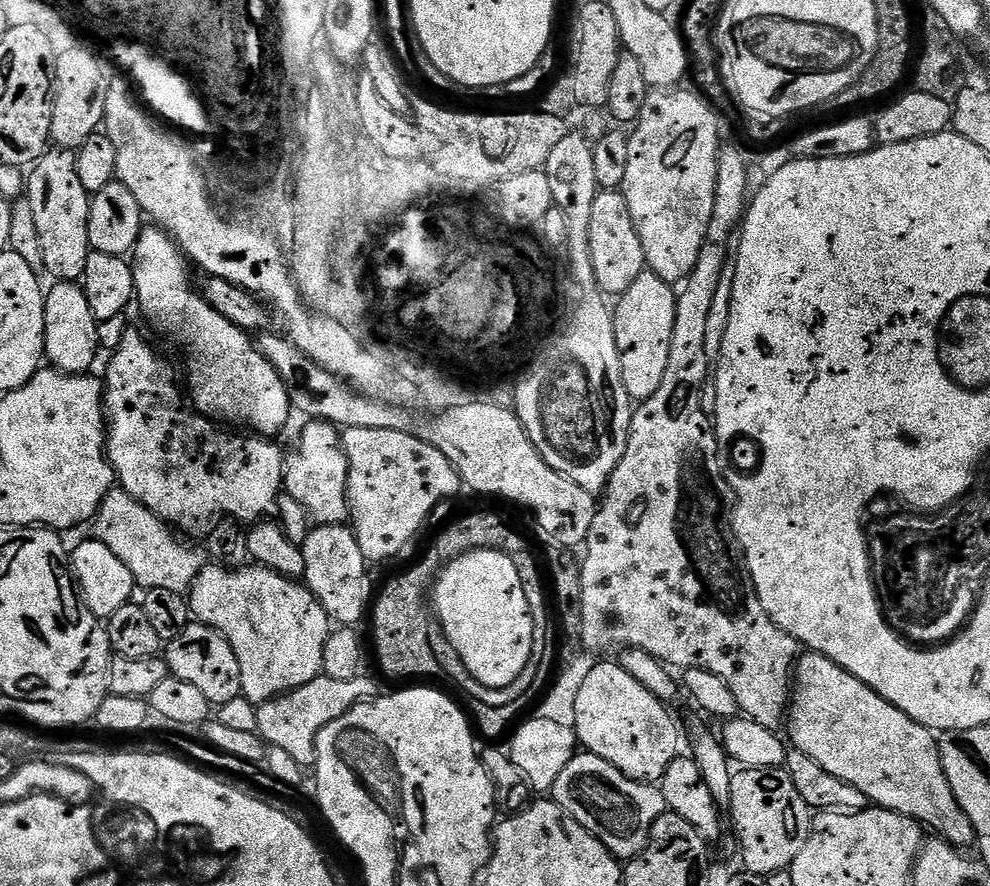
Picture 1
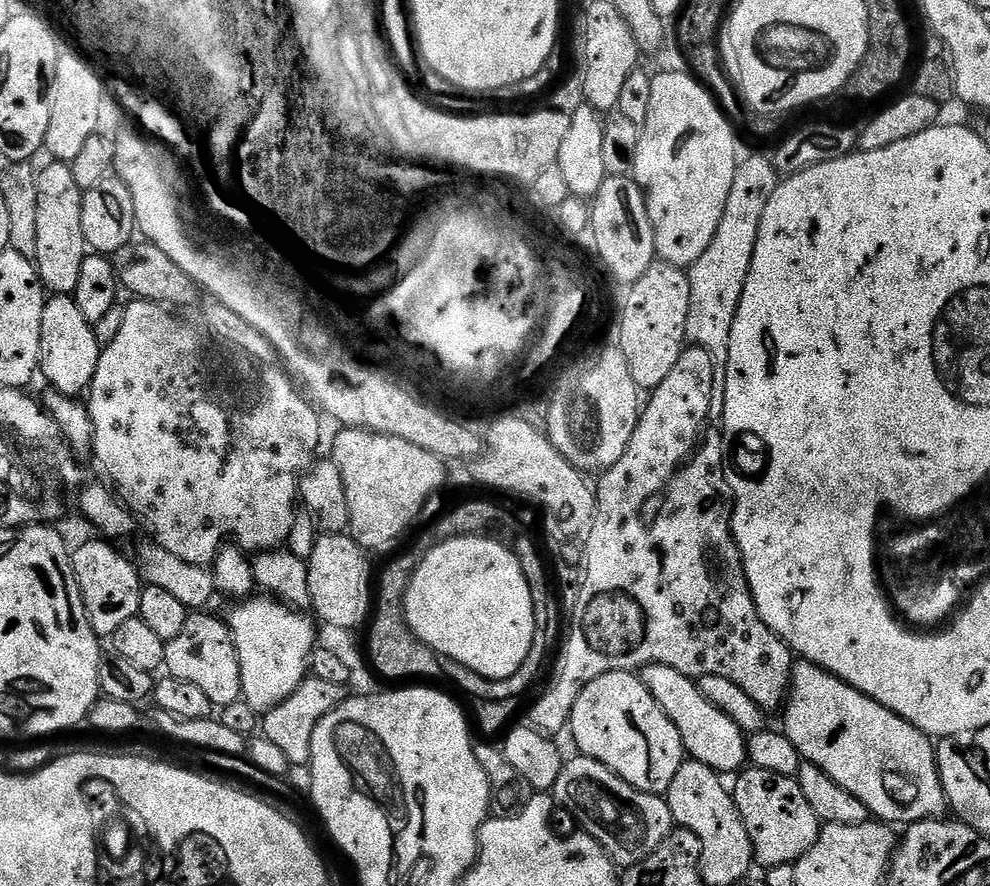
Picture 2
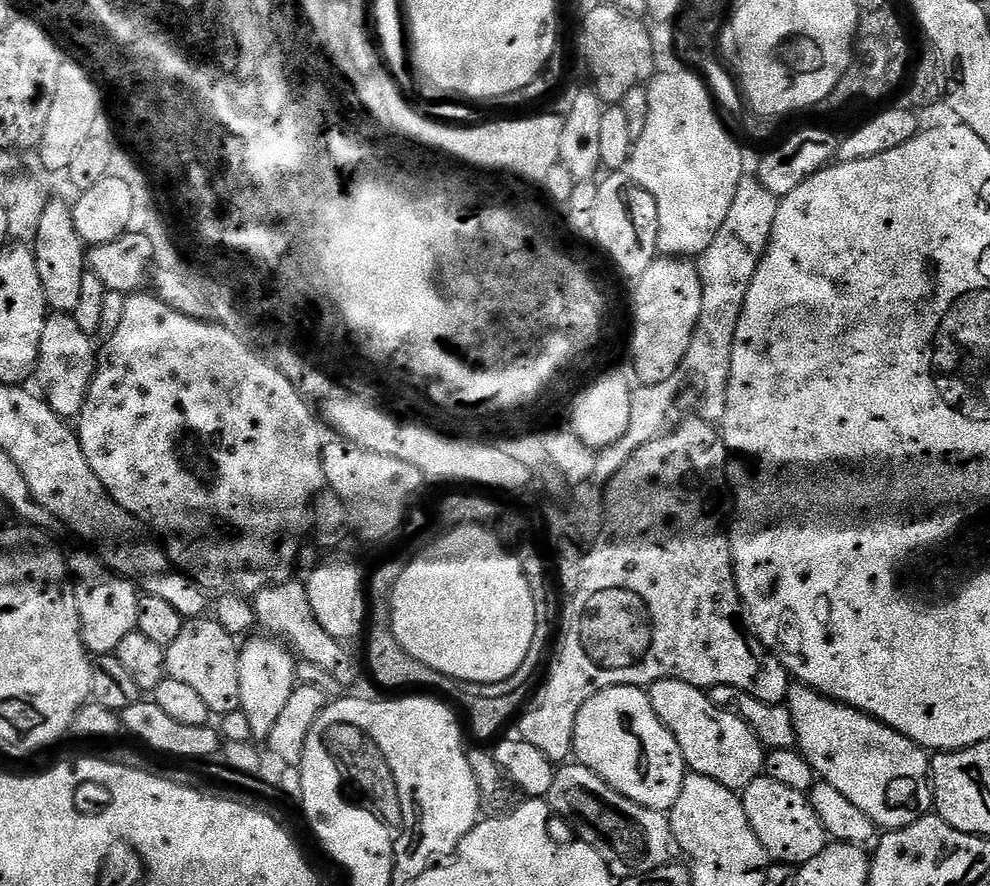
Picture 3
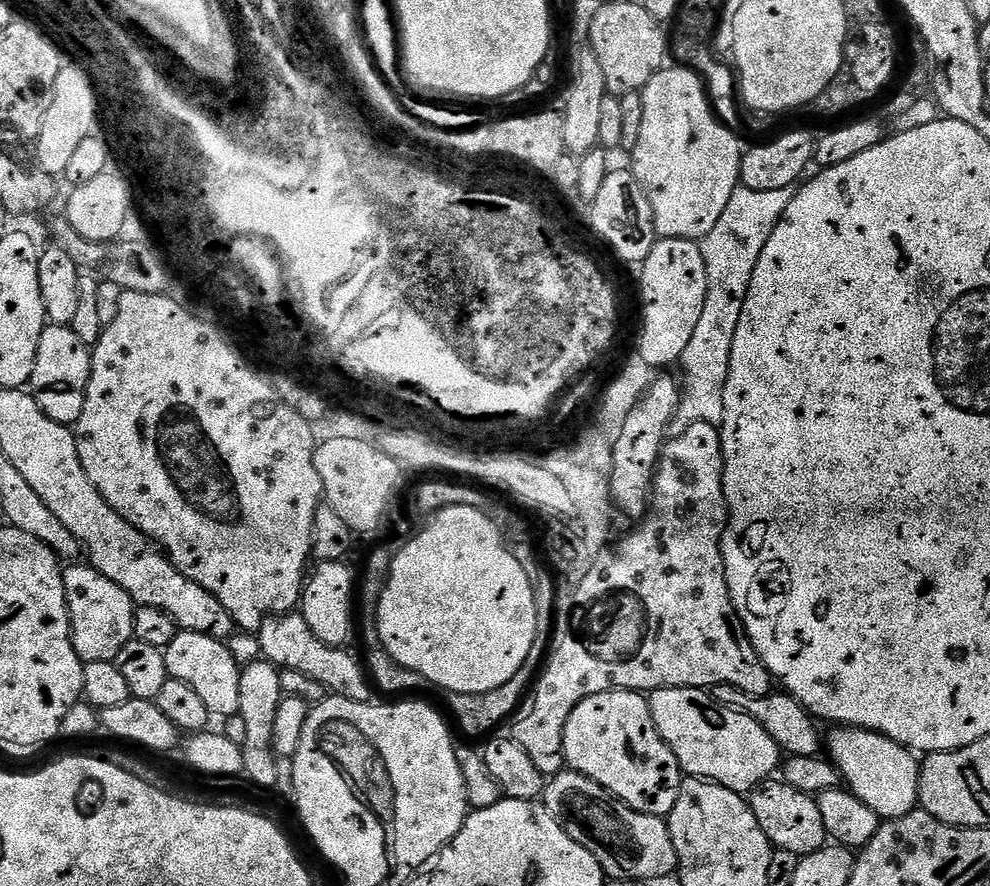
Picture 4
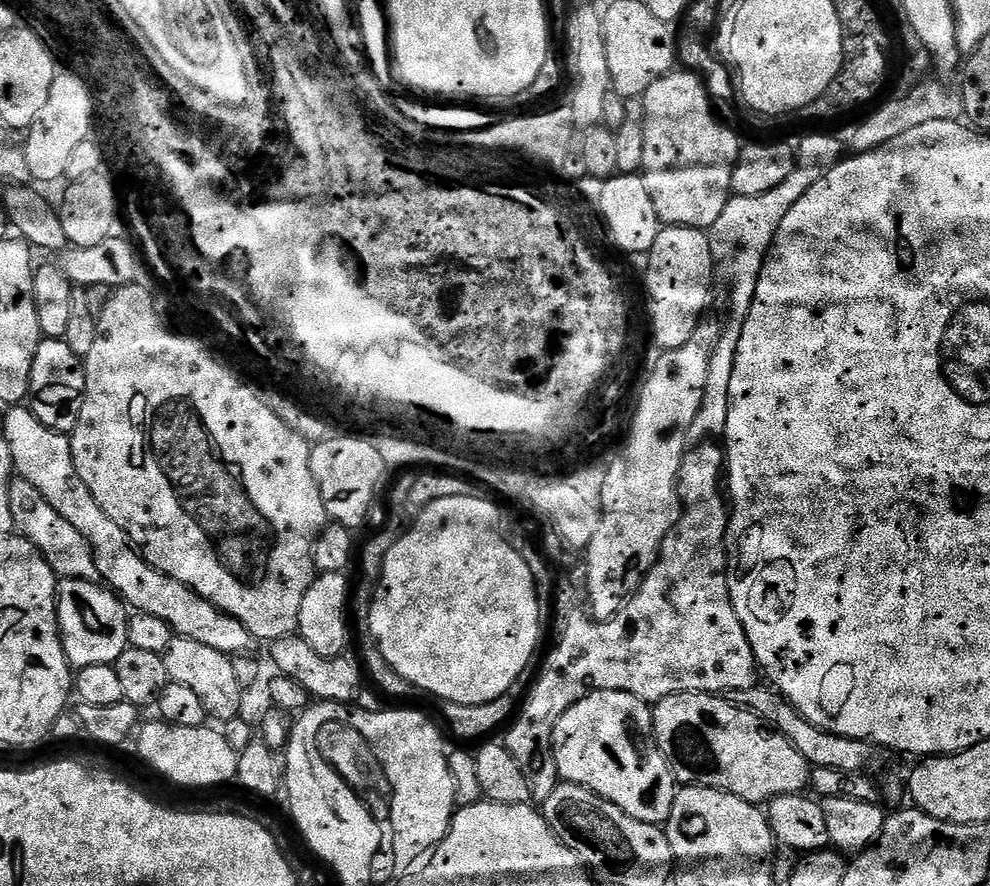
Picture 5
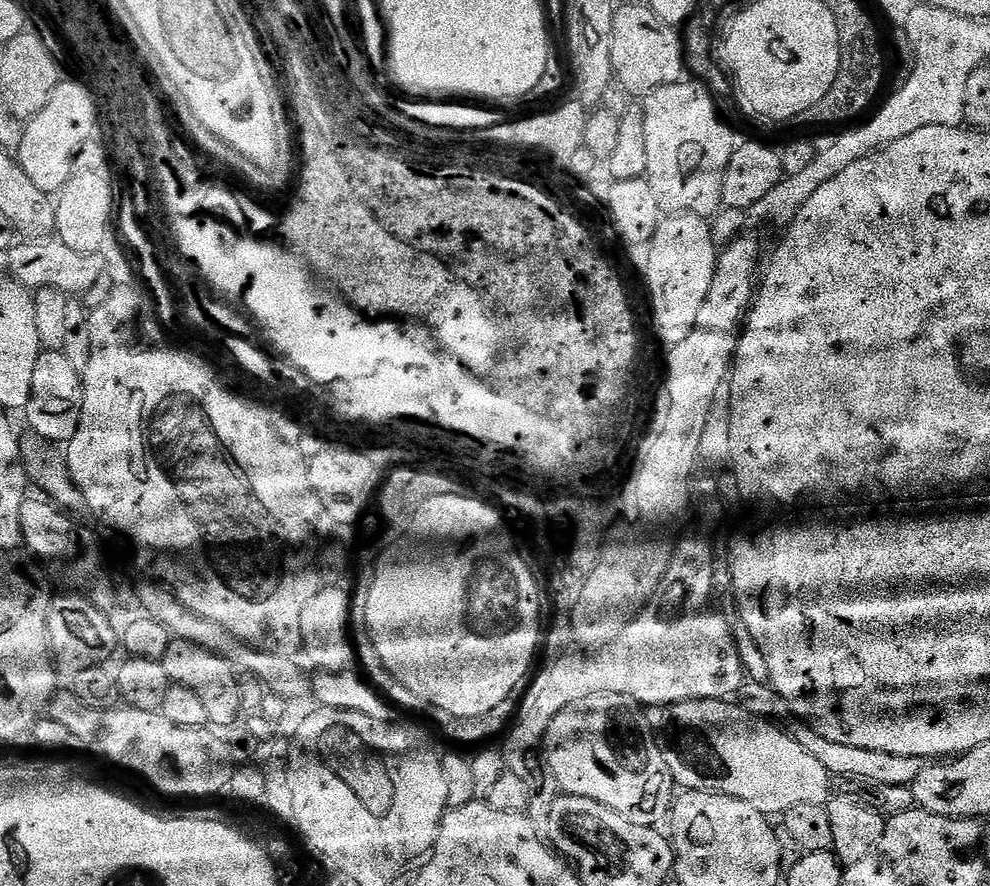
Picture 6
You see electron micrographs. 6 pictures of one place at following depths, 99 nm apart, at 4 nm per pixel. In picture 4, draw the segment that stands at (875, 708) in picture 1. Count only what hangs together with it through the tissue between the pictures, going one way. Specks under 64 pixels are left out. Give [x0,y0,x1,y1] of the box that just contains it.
[826,726,921,820]

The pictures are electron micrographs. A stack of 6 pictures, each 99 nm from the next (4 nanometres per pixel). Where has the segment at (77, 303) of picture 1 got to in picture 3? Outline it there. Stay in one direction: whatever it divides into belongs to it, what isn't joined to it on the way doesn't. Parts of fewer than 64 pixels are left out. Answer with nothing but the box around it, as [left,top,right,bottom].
[34,312,98,418]

